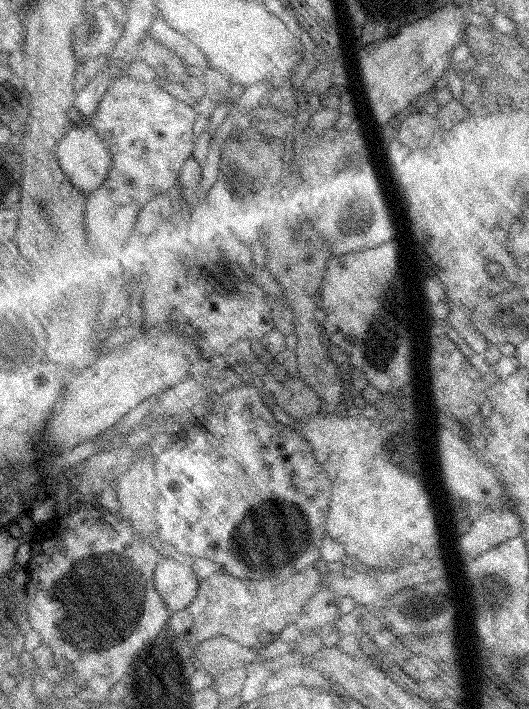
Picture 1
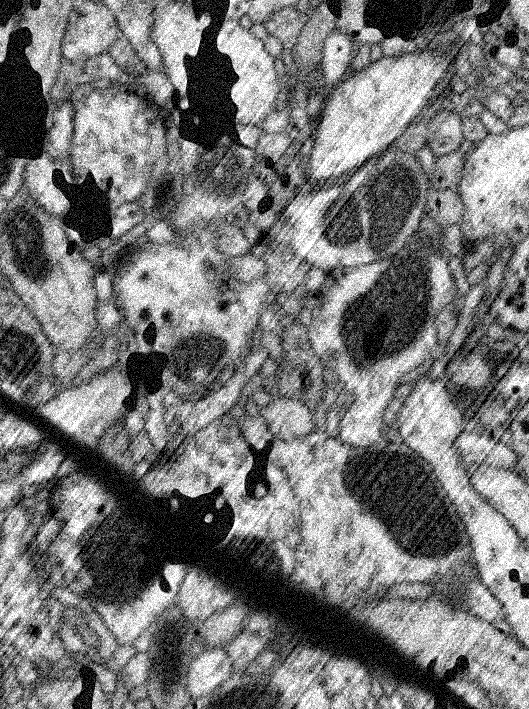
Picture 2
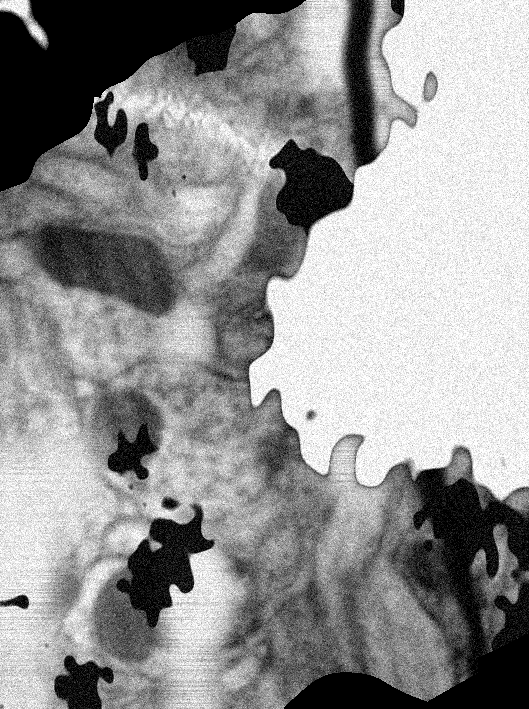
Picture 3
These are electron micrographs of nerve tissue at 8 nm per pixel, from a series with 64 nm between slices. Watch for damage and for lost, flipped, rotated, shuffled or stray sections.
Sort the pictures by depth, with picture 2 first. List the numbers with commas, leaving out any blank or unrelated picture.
2, 3, 1

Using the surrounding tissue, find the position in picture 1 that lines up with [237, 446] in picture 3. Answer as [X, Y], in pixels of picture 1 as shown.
[212, 449]

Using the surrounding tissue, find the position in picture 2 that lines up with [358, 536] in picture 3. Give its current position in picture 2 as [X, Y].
[67, 418]

